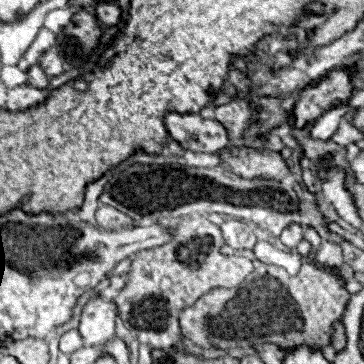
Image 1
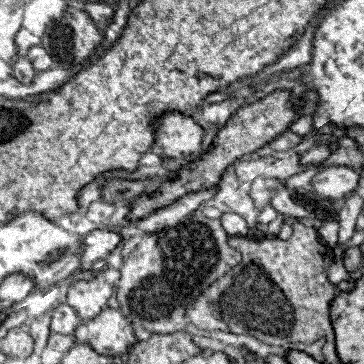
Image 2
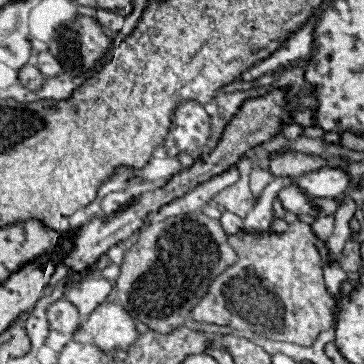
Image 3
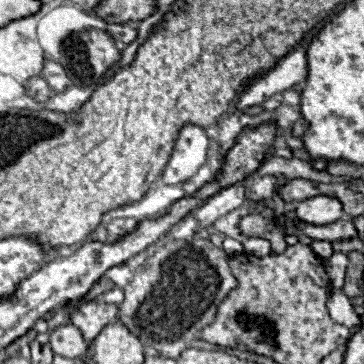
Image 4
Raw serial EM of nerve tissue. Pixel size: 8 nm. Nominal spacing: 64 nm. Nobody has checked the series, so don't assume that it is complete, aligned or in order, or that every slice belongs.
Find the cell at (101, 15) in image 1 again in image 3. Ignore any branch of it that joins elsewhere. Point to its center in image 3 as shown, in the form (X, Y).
(115, 22)

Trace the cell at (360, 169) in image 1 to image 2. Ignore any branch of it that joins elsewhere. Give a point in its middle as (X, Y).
(335, 182)

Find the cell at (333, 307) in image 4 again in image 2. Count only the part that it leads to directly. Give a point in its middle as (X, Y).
(337, 273)

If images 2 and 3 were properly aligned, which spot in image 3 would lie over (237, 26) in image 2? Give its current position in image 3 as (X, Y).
(247, 14)

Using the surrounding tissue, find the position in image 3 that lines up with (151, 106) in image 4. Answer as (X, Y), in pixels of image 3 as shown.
(152, 82)

